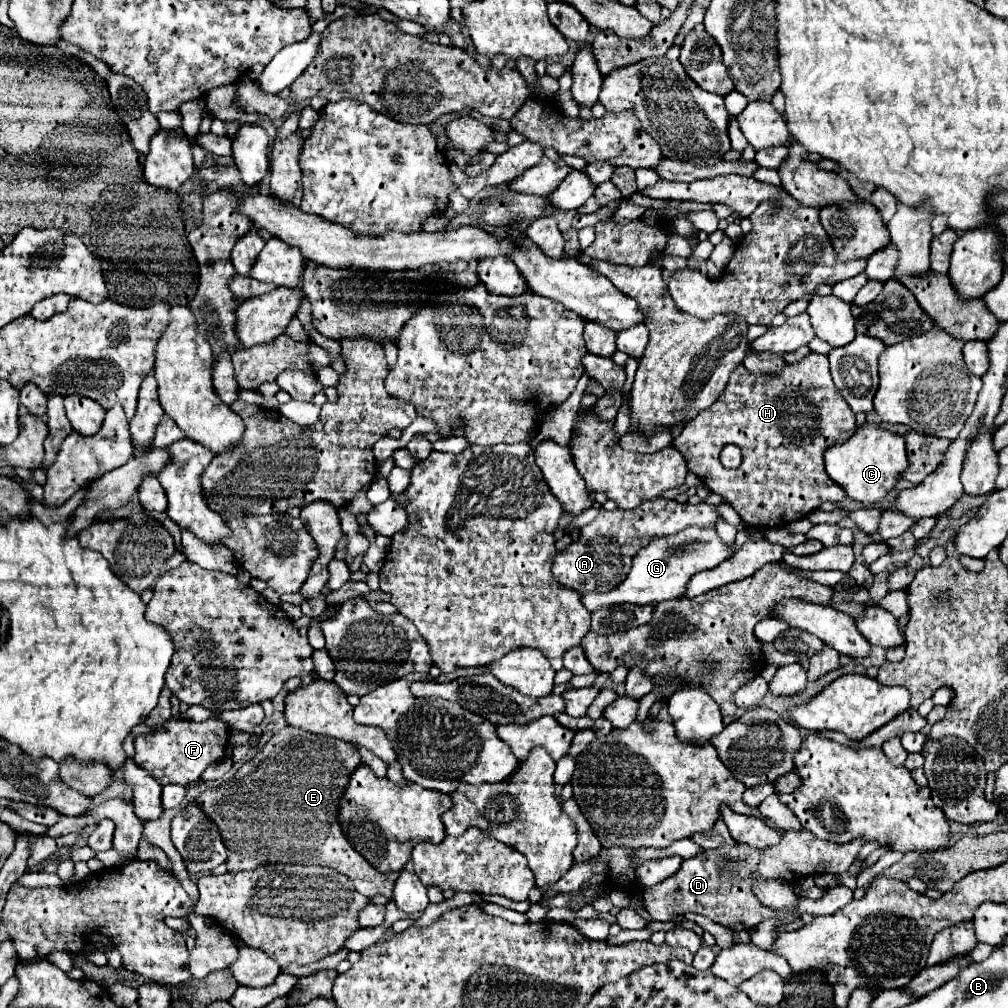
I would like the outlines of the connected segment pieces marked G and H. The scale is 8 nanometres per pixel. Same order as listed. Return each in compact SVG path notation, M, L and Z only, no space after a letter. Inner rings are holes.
M690 526L672 536L658 536L654 540L650 540L650 544L634 556L632 570L620 586L616 586L610 592L604 592L604 594L588 592L586 596L582 596L582 604L590 612L594 612L594 610L610 608L614 604L624 604L624 602L656 604L662 600L680 598L682 592L686 592L686 584L690 582L690 576L694 576L702 570L716 568L720 562L728 560L734 554L734 550L736 550L734 544L724 544L720 540L720 536L716 534L716 528Z
M810 352L808 356L804 356L804 360L796 362L796 364L786 364L784 370L780 374L754 374L750 370L746 370L744 366L738 366L732 374L730 374L730 384L726 386L726 392L722 392L722 396L708 408L708 410L702 410L694 420L690 420L684 430L680 432L680 436L674 438L674 448L678 448L678 452L682 452L686 464L688 464L688 470L694 472L706 486L710 492L722 496L722 500L726 504L730 504L738 516L742 518L742 524L748 526L748 528L762 528L762 530L768 530L768 528L782 528L782 526L788 526L790 522L794 520L800 520L804 516L808 516L810 512L814 512L822 502L842 502L846 498L846 492L842 492L842 488L838 484L834 484L826 470L824 470L824 452L834 446L834 444L840 444L840 442L846 442L852 434L856 432L856 418L854 418L854 412L848 408L846 400L842 398L842 394L834 388L834 382L832 382L832 376L830 376L830 368L828 368L828 356L824 354L816 354L816 352ZM726 444L736 444L740 446L742 450L742 464L734 470L728 470L720 464L720 450L726 446Z

